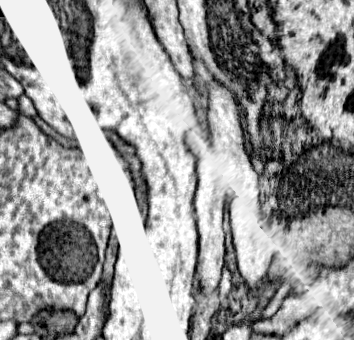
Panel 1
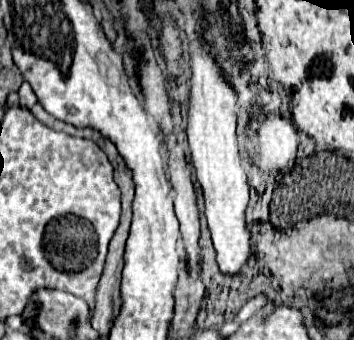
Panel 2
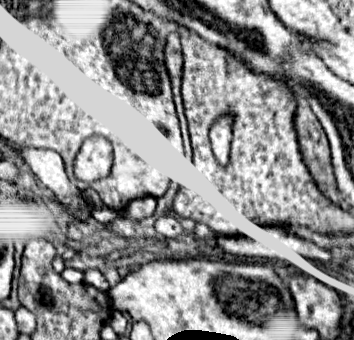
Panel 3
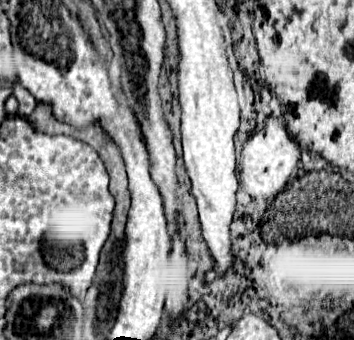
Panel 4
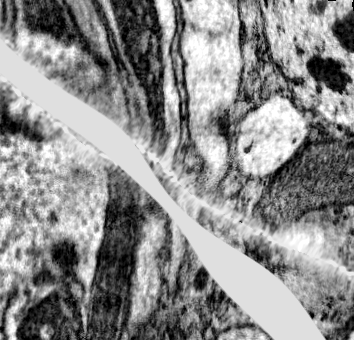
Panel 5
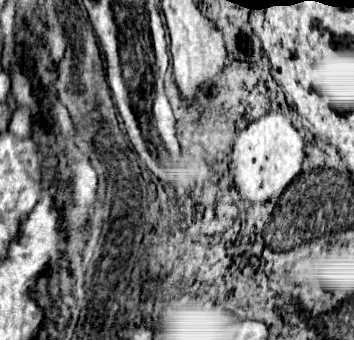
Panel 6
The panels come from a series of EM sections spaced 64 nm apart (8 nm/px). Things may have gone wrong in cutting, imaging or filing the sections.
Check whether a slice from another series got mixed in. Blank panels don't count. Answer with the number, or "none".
3

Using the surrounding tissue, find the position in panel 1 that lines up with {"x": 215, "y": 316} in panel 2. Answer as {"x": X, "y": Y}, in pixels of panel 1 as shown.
{"x": 231, "y": 314}

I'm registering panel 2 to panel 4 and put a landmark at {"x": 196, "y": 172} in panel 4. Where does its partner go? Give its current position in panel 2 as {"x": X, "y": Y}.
{"x": 200, "y": 160}

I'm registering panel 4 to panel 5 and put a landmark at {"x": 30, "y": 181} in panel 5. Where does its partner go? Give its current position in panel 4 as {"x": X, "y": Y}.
{"x": 25, "y": 180}

